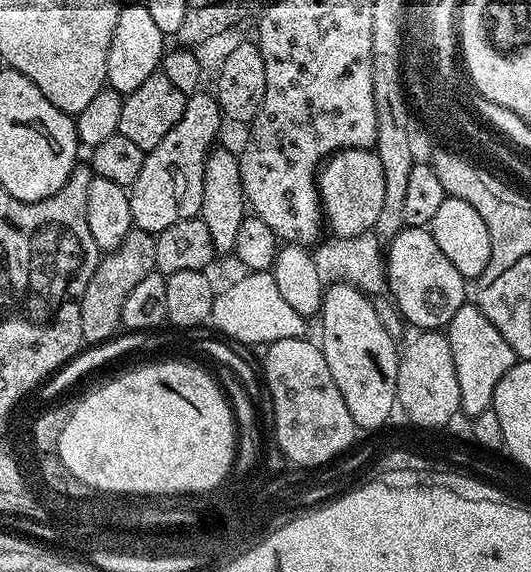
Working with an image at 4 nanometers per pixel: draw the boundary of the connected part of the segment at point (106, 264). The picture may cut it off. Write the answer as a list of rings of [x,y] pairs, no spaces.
[[[133,229],[117,245],[117,249],[106,252],[100,258],[93,277],[89,277],[89,285],[85,285],[85,293],[79,299],[81,305],[81,333],[83,342],[96,345],[114,339],[121,327],[121,309],[125,309],[125,297],[151,271],[156,270],[155,236],[148,231]]]

